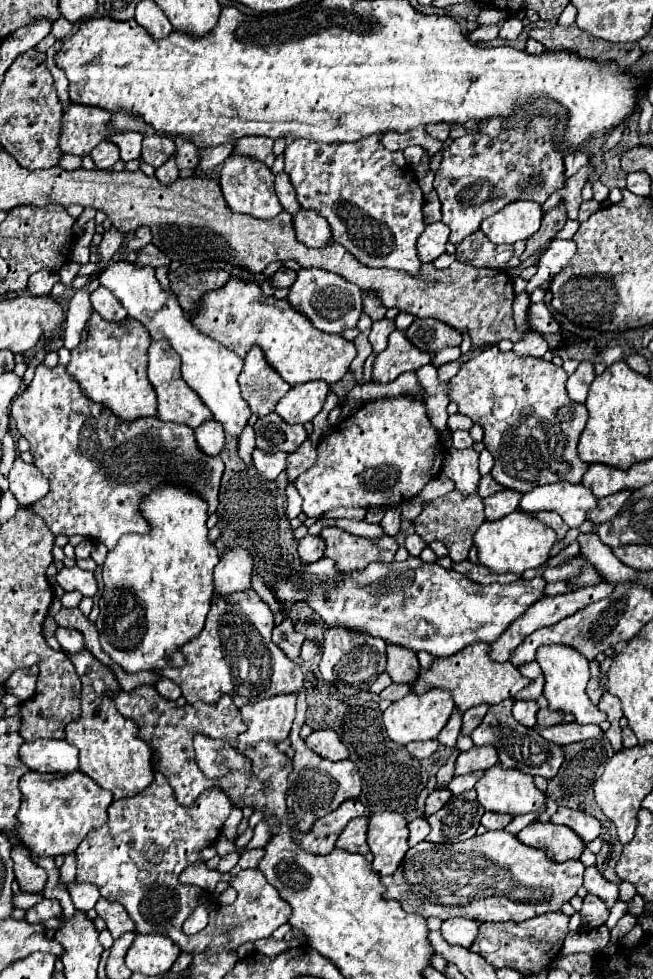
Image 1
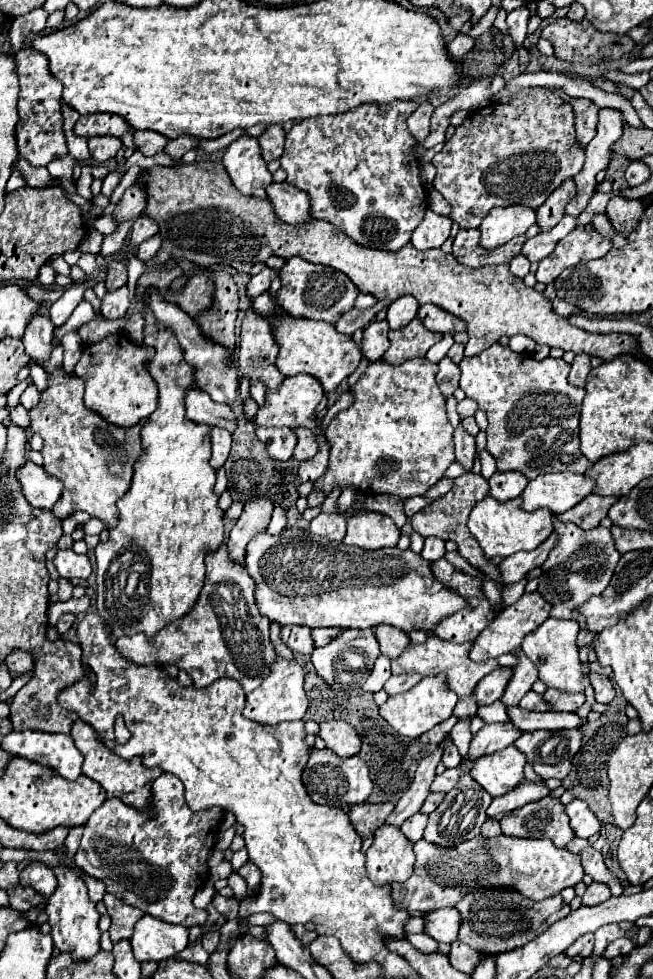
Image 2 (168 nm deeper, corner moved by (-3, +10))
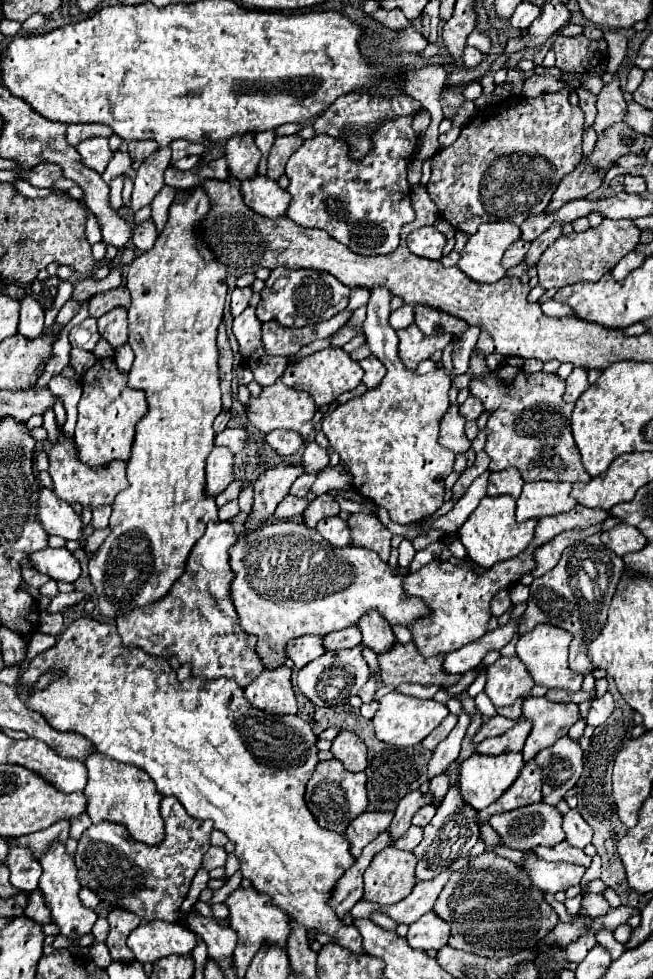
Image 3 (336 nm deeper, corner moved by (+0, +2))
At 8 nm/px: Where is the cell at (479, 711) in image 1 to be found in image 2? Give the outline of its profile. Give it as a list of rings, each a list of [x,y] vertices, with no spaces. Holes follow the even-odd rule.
[[[497,668],[491,674],[487,674],[485,680],[481,680],[475,688],[477,706],[487,706],[499,700],[509,680],[511,680],[511,668]]]

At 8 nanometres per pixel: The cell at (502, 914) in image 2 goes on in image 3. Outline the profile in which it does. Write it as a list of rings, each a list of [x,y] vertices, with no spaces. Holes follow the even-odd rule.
[[[490,850],[482,852],[480,856],[470,858],[462,868],[450,874],[450,880],[446,882],[446,886],[442,888],[434,904],[434,912],[444,922],[450,924],[452,934],[450,934],[448,944],[452,948],[460,948],[460,950],[480,954],[486,958],[504,958],[504,956],[512,956],[516,952],[534,948],[558,924],[558,914],[546,902],[544,894],[538,892],[538,888],[530,884],[530,878],[526,876],[526,872],[522,872],[514,862],[502,856],[496,856]]]

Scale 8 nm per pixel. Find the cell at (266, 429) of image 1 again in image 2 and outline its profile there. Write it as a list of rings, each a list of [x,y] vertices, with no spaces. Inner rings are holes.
[[[297,426],[293,428],[295,436],[297,436],[297,446],[295,446],[295,452],[293,452],[293,458],[297,462],[301,460],[307,460],[307,458],[313,458],[317,454],[317,442],[315,442],[315,434],[303,426]]]

